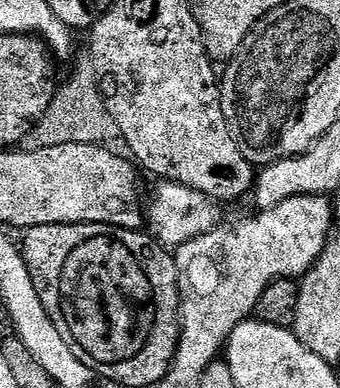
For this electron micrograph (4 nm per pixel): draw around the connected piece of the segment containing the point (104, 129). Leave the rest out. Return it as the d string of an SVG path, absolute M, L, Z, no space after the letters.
M82 54L67 82L54 91L47 112L26 131L23 144L26 149L38 150L69 143L111 144L109 142L119 137L118 125L115 124L114 117L107 112L101 90L97 86L93 61L87 54Z

